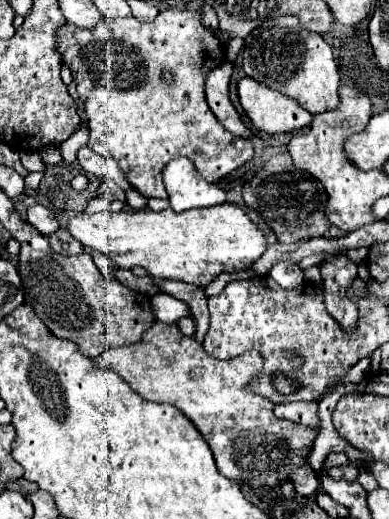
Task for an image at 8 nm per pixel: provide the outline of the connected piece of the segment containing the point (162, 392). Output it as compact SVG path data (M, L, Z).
M155 321L153 327L149 327L143 333L141 341L127 347L111 347L95 361L99 367L111 369L117 375L121 375L145 399L155 403L171 403L177 409L181 409L201 431L209 447L213 447L213 457L223 477L239 485L247 485L251 491L259 491L259 493L275 491L285 481L293 483L295 491L303 497L315 497L319 493L317 473L311 469L307 461L311 453L311 445L319 433L319 427L307 427L287 419L277 419L273 413L275 405L267 397L261 397L247 389L247 385L255 379L255 375L263 371L263 355L259 351L245 351L243 355L237 355L227 361L215 359L207 355L207 351L195 337L183 335L175 323L167 325Z

